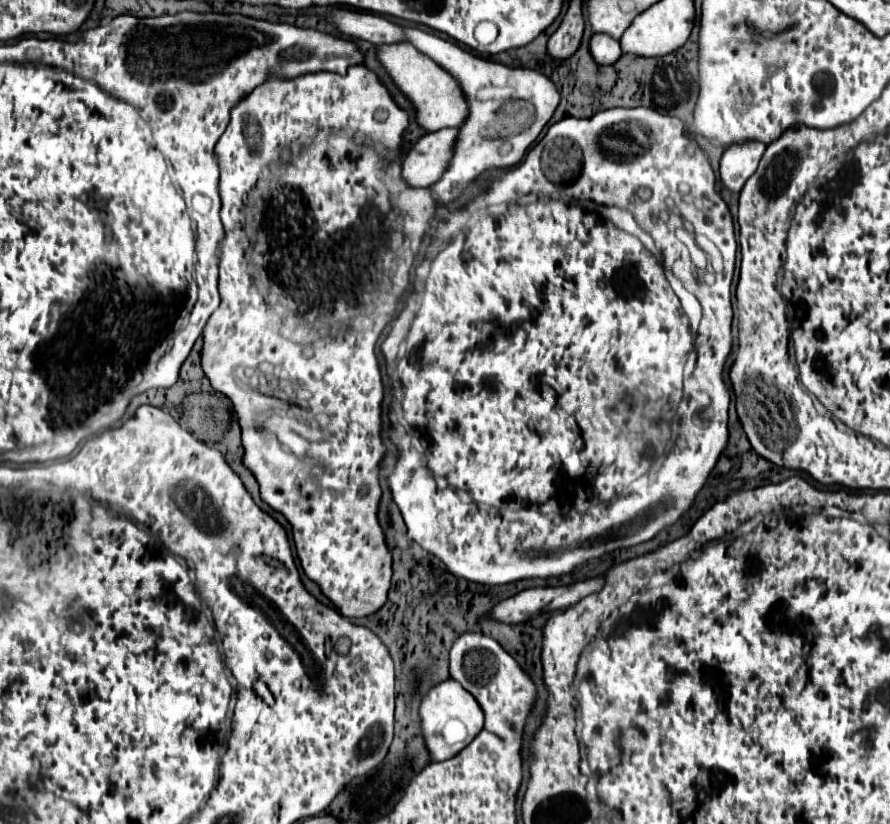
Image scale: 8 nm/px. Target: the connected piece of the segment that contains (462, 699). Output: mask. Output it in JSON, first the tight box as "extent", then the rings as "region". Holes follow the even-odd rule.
{"extent":[419,678,483,762],"region":[[[447,678],[447,680],[441,680],[439,684],[435,684],[421,700],[419,704],[419,716],[421,716],[421,736],[425,740],[425,746],[429,750],[429,760],[431,762],[441,762],[441,760],[449,760],[453,758],[459,750],[463,750],[483,728],[483,710],[479,708],[477,700],[459,684],[455,682],[453,678]],[[449,718],[459,718],[461,722],[467,724],[467,740],[461,742],[461,744],[453,744],[453,746],[447,746],[441,738],[441,728],[443,724],[449,720]]]}

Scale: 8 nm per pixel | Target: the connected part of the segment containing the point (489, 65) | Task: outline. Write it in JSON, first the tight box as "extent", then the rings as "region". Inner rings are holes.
{"extent":[403,26,559,204],"region":[[[406,26],[403,28],[405,40],[413,44],[421,54],[429,56],[433,62],[437,62],[443,70],[447,70],[461,86],[469,114],[465,122],[459,126],[457,140],[453,142],[453,156],[449,160],[449,166],[441,180],[437,184],[429,186],[429,192],[437,204],[449,204],[461,194],[461,186],[465,188],[471,180],[475,180],[481,172],[489,168],[509,168],[515,166],[529,144],[541,134],[549,118],[553,116],[557,104],[559,104],[559,92],[555,84],[541,72],[531,68],[507,68],[497,62],[483,60],[479,56],[473,56],[467,50],[461,50],[455,42],[443,40],[431,32],[426,32],[419,27]],[[507,100],[525,100],[529,102],[531,116],[525,116],[525,122],[509,122],[509,128],[499,128],[503,122],[497,122],[497,110]],[[517,124],[517,132],[513,128]],[[519,126],[525,126],[523,130]]]}

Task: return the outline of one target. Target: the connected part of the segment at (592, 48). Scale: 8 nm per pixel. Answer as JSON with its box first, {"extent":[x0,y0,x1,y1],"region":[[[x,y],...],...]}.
{"extent":[589,34,621,64],"region":[[[593,34],[589,40],[589,52],[597,64],[613,64],[621,56],[619,40],[607,34]]]}

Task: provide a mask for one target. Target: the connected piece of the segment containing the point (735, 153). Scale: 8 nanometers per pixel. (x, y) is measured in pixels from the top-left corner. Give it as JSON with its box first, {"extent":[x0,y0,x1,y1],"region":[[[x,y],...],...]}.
{"extent":[719,142,765,192],"region":[[[749,142],[743,146],[731,146],[721,156],[719,176],[725,188],[731,192],[739,192],[747,178],[757,170],[757,164],[765,152],[765,144]]]}

